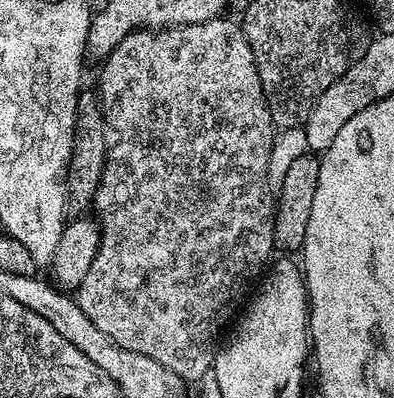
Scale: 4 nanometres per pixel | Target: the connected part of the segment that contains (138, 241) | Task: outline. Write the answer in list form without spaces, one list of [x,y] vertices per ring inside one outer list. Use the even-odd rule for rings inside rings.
[[[219,17],[203,23],[184,23],[180,27],[132,32],[128,37],[124,37],[124,41],[120,41],[120,45],[116,45],[111,55],[106,56],[101,64],[102,72],[98,75],[98,87],[96,86],[98,102],[102,104],[102,116],[106,119],[113,138],[115,135],[118,140],[115,143],[113,140],[109,144],[106,168],[100,177],[100,185],[96,189],[92,204],[96,222],[102,228],[100,249],[96,253],[96,261],[92,261],[92,267],[88,269],[88,275],[78,286],[76,298],[80,309],[84,309],[88,321],[92,321],[96,329],[108,333],[108,337],[112,337],[116,345],[132,349],[132,353],[144,353],[152,357],[152,361],[160,361],[160,365],[172,369],[172,373],[187,381],[202,379],[205,375],[207,378],[211,374],[214,356],[220,350],[218,334],[225,329],[230,318],[231,320],[235,318],[234,310],[238,306],[238,310],[243,306],[248,292],[255,286],[259,276],[267,270],[276,251],[274,245],[276,191],[268,177],[268,157],[272,153],[276,128],[266,104],[264,89],[260,85],[256,57],[252,57],[252,49],[248,45],[246,35],[235,20],[233,23],[226,18]],[[178,35],[182,37],[180,45],[184,47],[174,45],[176,41],[174,37]]]

